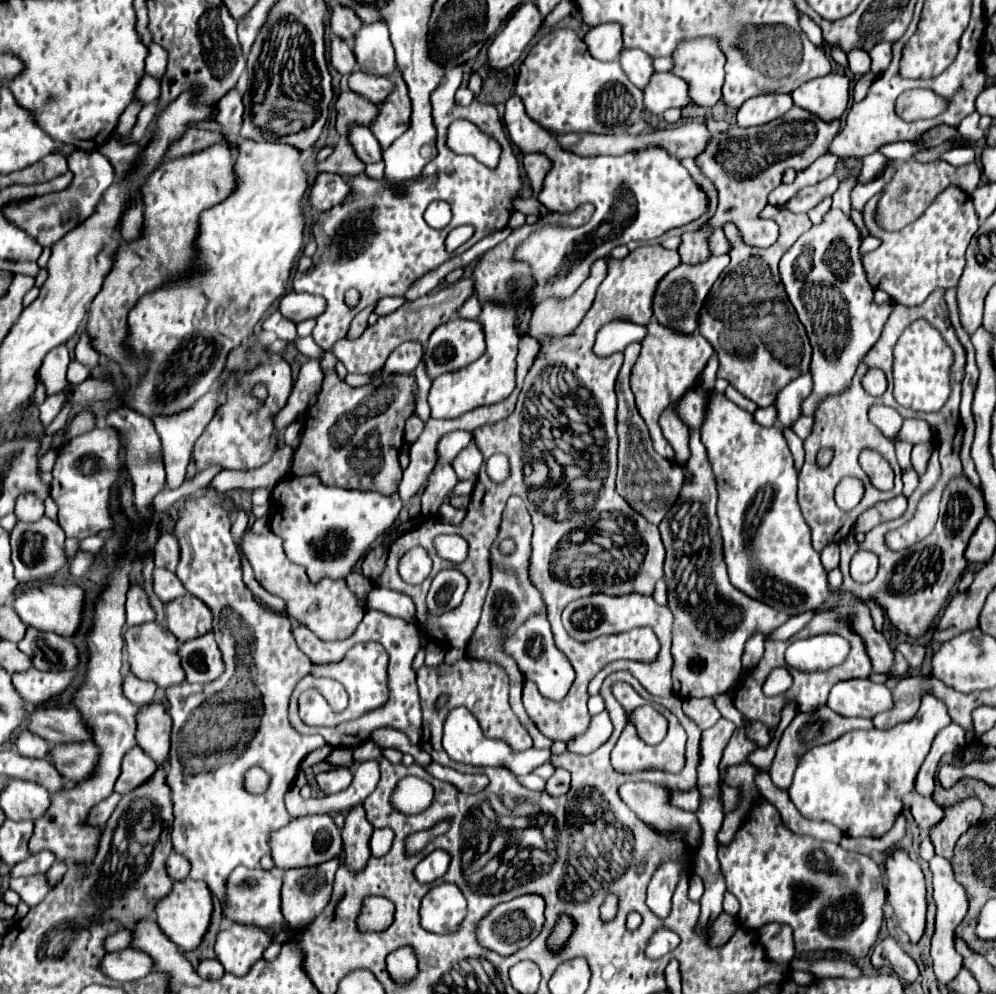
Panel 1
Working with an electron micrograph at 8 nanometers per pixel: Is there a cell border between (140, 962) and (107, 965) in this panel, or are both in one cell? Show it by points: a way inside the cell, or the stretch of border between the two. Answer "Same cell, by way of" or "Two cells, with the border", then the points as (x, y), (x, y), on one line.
Same cell, by way of (124, 968)

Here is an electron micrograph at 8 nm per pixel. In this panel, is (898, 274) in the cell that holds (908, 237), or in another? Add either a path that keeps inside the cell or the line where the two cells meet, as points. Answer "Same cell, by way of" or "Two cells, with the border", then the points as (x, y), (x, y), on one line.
Same cell, by way of (900, 271)

